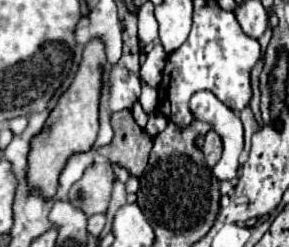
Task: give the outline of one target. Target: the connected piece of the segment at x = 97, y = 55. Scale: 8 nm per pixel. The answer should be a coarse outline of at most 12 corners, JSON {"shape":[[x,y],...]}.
{"shape":[[91,38],[77,76],[29,152],[45,198],[99,132],[105,44]]}

